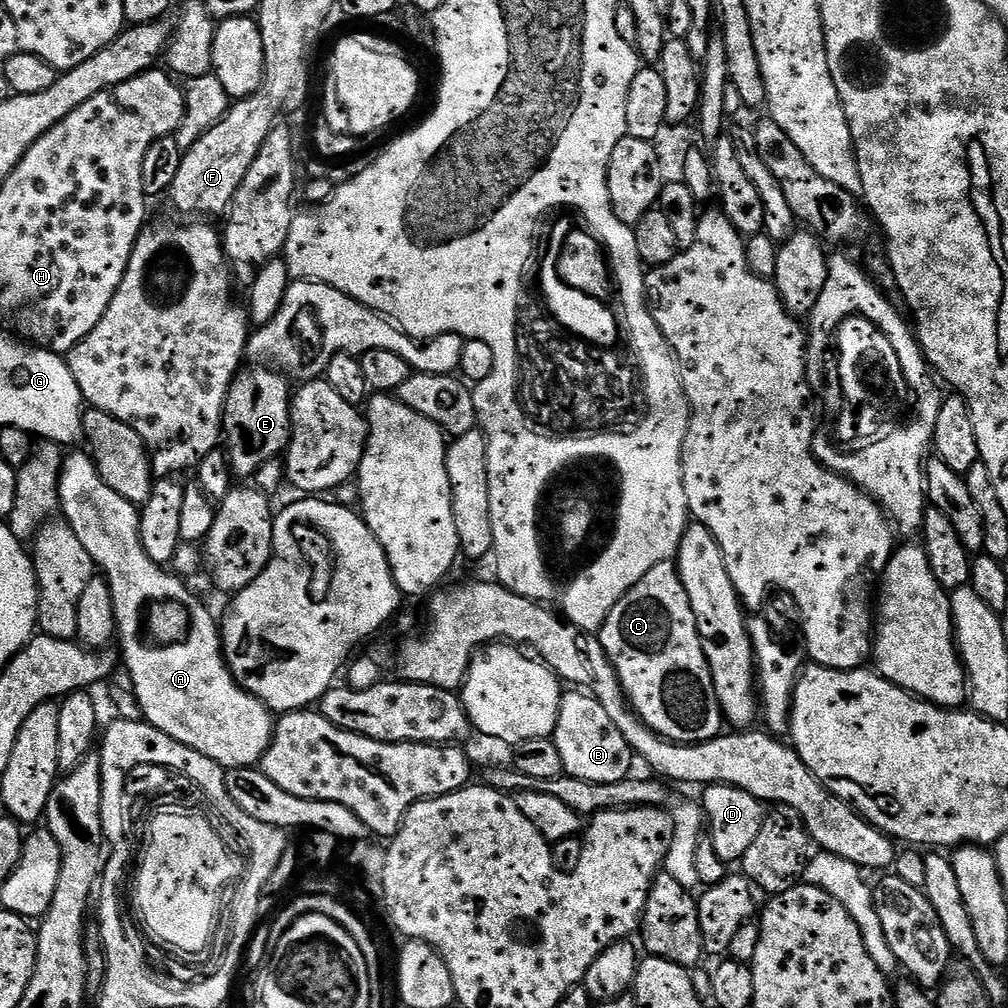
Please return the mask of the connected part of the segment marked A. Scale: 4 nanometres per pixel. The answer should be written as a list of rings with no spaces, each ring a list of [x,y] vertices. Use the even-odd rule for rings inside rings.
[[[69,451],[63,457],[63,464],[61,466],[59,509],[62,511],[63,519],[74,530],[74,534],[78,534],[78,542],[82,542],[82,546],[86,546],[86,554],[90,554],[93,564],[96,565],[104,579],[111,586],[112,597],[114,598],[118,645],[120,644],[124,650],[124,656],[122,652],[122,664],[123,667],[124,664],[128,667],[128,676],[132,679],[132,682],[130,681],[130,689],[141,704],[141,710],[144,714],[143,719],[147,723],[154,725],[158,730],[162,730],[162,734],[170,734],[170,738],[182,742],[182,746],[190,746],[190,750],[198,750],[198,754],[206,754],[206,758],[214,758],[214,762],[218,762],[225,770],[230,768],[251,768],[259,765],[263,761],[266,750],[272,741],[274,716],[258,697],[245,692],[237,680],[233,678],[232,671],[228,669],[228,663],[224,661],[222,632],[218,627],[217,617],[216,620],[212,617],[211,610],[184,585],[187,583],[179,575],[173,574],[167,567],[155,564],[148,557],[140,537],[140,514],[137,505],[131,504],[126,498],[122,498],[122,494],[118,494],[114,490],[110,490],[110,486],[106,486],[106,482],[100,477],[100,471],[96,469],[96,461],[92,459],[87,451],[70,452],[72,451]]]

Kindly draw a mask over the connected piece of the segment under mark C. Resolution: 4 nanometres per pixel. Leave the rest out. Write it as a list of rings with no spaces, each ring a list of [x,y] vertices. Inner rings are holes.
[[[675,559],[658,562],[635,584],[610,610],[598,635],[624,693],[648,728],[677,744],[701,744],[721,735],[716,687]]]

